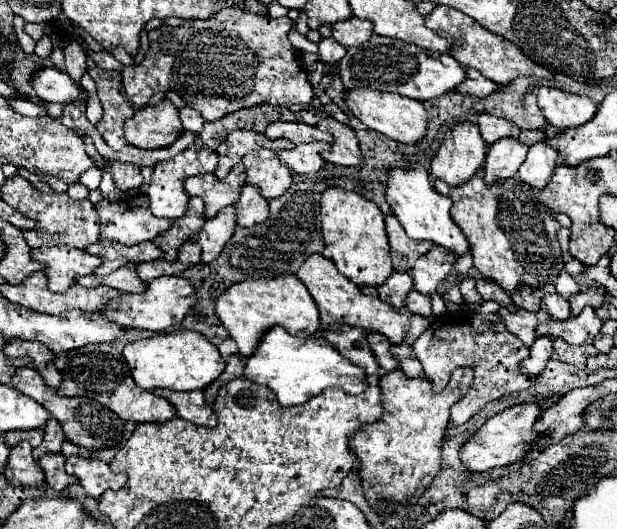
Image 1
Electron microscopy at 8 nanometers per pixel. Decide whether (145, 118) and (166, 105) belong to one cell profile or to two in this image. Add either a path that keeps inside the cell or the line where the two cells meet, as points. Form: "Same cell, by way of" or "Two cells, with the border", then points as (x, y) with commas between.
Same cell, by way of (156, 112)

